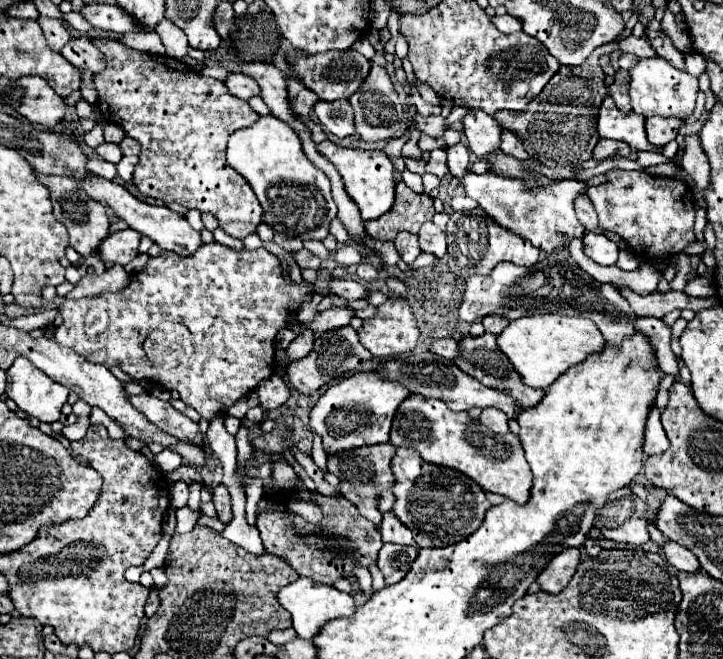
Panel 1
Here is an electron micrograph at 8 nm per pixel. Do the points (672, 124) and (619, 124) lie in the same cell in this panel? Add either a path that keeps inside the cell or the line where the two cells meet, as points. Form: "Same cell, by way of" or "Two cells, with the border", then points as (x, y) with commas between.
Two cells, with the border (645, 118), (646, 135), (648, 141), (652, 145), (654, 145), (654, 147), (664, 147), (671, 141), (676, 140)

